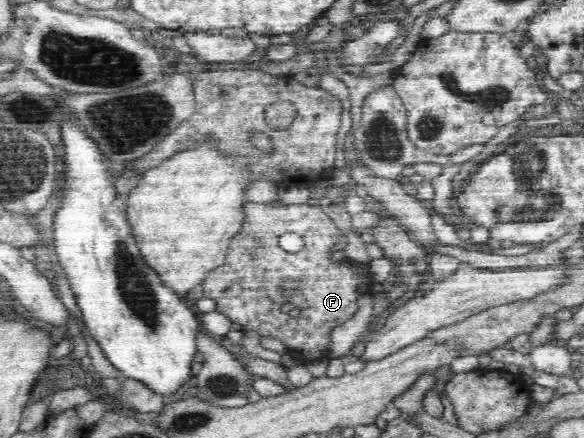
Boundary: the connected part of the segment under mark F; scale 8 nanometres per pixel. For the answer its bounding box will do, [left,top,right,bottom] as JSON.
[201,202,373,362]

